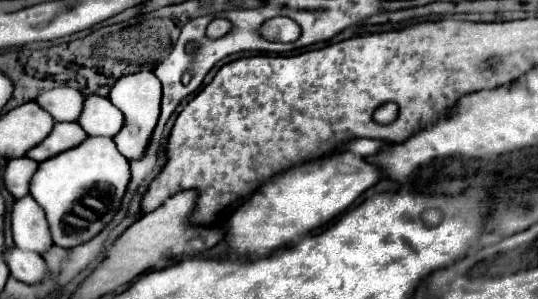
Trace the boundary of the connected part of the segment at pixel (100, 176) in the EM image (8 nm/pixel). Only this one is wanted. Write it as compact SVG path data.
M86 138L78 148L44 160L30 180L30 196L44 208L54 244L74 248L104 230L114 218L130 182L130 162L110 138Z

